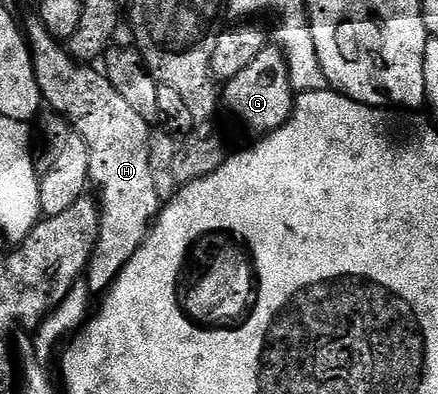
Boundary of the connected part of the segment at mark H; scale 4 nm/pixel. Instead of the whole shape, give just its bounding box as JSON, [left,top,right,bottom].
[26,20,162,296]

